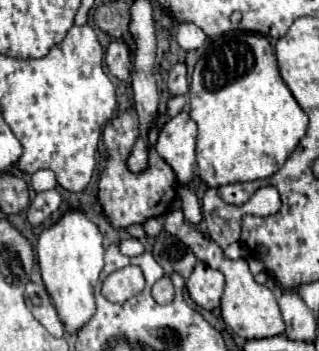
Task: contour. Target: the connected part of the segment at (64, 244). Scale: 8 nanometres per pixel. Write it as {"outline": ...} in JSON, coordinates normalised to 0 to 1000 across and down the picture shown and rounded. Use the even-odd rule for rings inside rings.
{"outline":[[[213,593],[176,638],[132,655],[113,724],[138,815],[163,843],[188,912],[207,940],[238,946],[301,889],[295,809],[326,764],[326,678],[307,644],[263,610],[263,598]]]}

